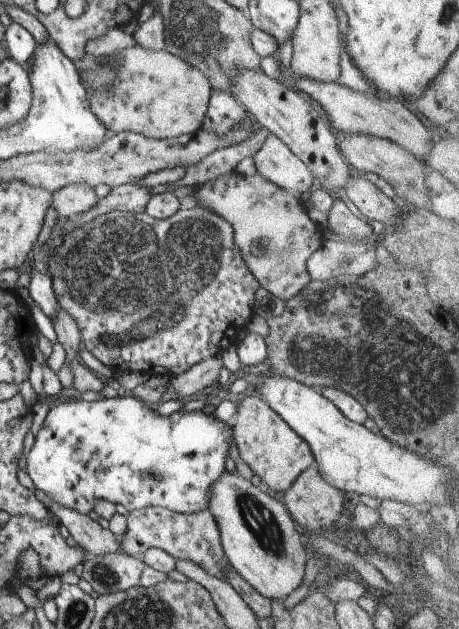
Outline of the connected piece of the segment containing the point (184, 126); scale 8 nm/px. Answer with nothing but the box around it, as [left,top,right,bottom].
[80,44,210,140]

